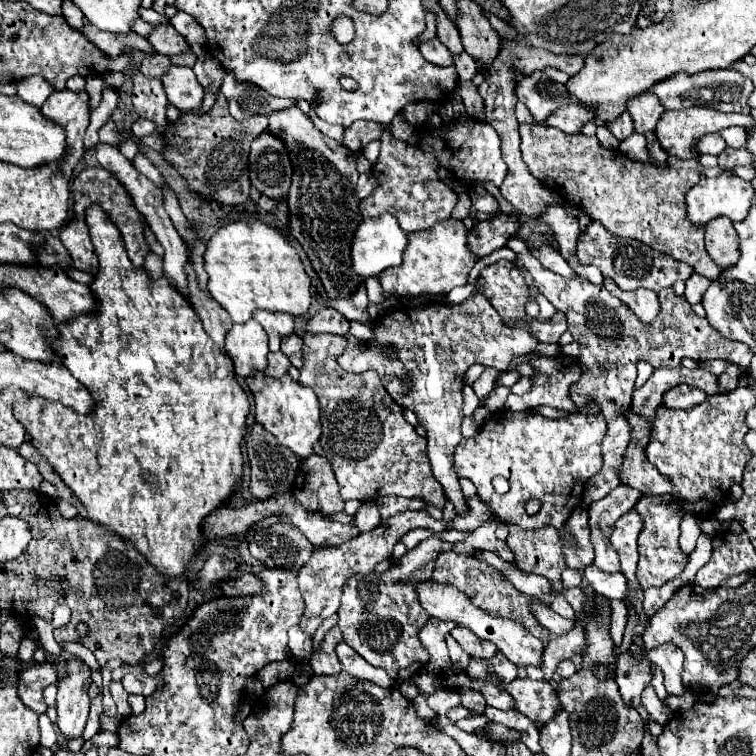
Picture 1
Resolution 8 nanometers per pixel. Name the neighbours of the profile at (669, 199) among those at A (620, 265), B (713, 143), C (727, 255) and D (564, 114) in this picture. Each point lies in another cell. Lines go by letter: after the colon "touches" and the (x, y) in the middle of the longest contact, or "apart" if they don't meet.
A: touches (644, 244)
B: apart
C: touches (707, 252)
D: touches (560, 130)

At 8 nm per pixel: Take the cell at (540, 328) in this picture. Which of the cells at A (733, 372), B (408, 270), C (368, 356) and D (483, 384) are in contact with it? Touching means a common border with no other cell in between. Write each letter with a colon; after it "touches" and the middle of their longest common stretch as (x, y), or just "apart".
A: apart
B: apart
C: touches (532, 333)
D: apart

